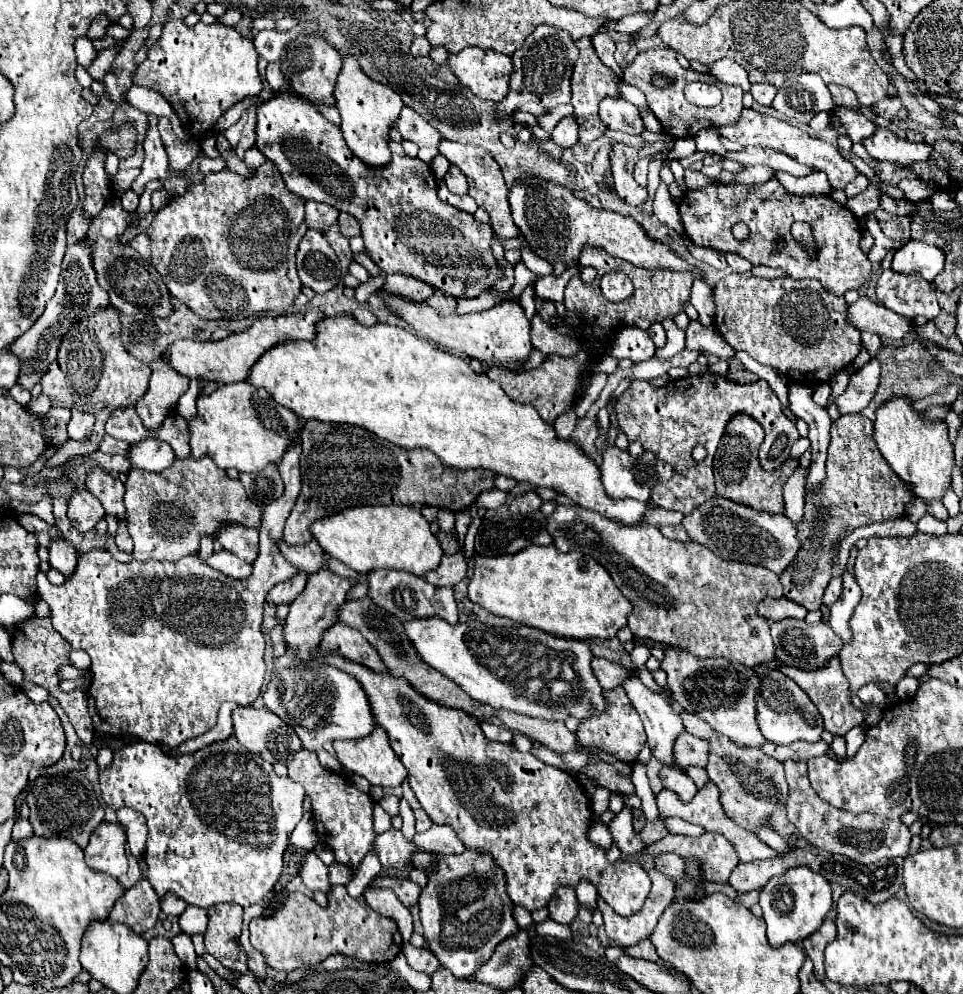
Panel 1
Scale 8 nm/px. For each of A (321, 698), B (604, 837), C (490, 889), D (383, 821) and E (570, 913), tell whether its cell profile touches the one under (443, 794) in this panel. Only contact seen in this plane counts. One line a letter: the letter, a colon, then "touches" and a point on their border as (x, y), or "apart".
A: touches (355, 679)
B: touches (591, 842)
C: touches (500, 868)
D: apart
E: touches (557, 890)

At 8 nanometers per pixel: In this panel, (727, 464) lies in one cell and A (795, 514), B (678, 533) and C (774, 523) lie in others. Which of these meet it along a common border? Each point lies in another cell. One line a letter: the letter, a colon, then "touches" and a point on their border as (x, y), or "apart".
A: touches (782, 489)
B: apart
C: touches (747, 505)

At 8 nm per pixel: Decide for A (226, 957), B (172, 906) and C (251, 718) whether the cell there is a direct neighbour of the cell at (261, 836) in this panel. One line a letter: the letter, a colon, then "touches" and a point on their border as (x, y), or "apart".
A: touches (227, 902)
B: touches (175, 895)
C: touches (251, 752)

